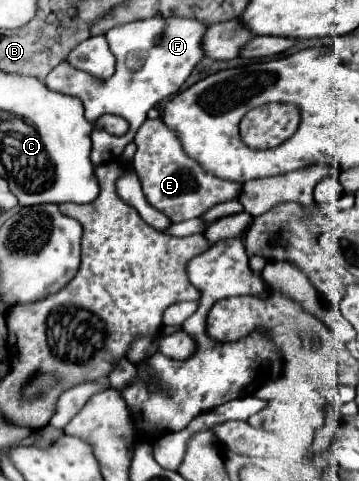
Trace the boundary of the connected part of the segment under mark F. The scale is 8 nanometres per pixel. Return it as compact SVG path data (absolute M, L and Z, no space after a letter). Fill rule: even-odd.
M147 18L137 20L131 24L115 26L105 36L111 38L111 52L117 60L117 70L107 82L97 82L89 74L75 70L69 62L61 62L57 68L53 68L45 84L53 92L77 96L85 106L85 118L89 122L95 122L99 116L111 112L129 122L129 132L123 136L113 136L105 130L93 130L93 150L91 150L91 162L95 166L117 160L123 152L123 148L133 142L133 136L137 128L145 122L147 112L159 104L161 100L177 94L181 84L189 78L195 64L203 58L201 52L201 36L205 32L205 24L199 20L189 18Z

